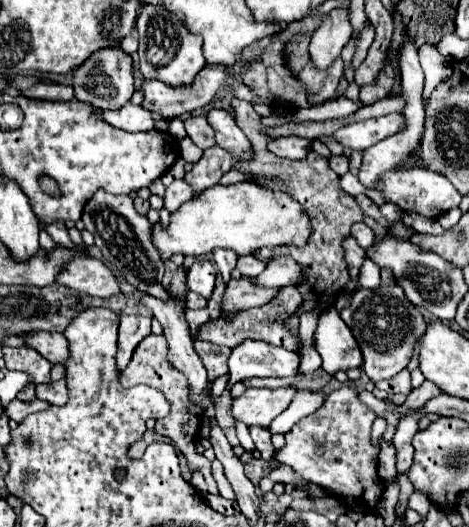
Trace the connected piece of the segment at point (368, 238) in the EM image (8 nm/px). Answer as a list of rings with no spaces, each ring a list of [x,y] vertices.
[[[359,222],[359,224],[355,224],[355,226],[351,228],[351,236],[355,236],[355,240],[359,242],[359,246],[365,248],[365,250],[375,242],[373,230],[371,230],[367,224],[363,224],[363,222]]]

